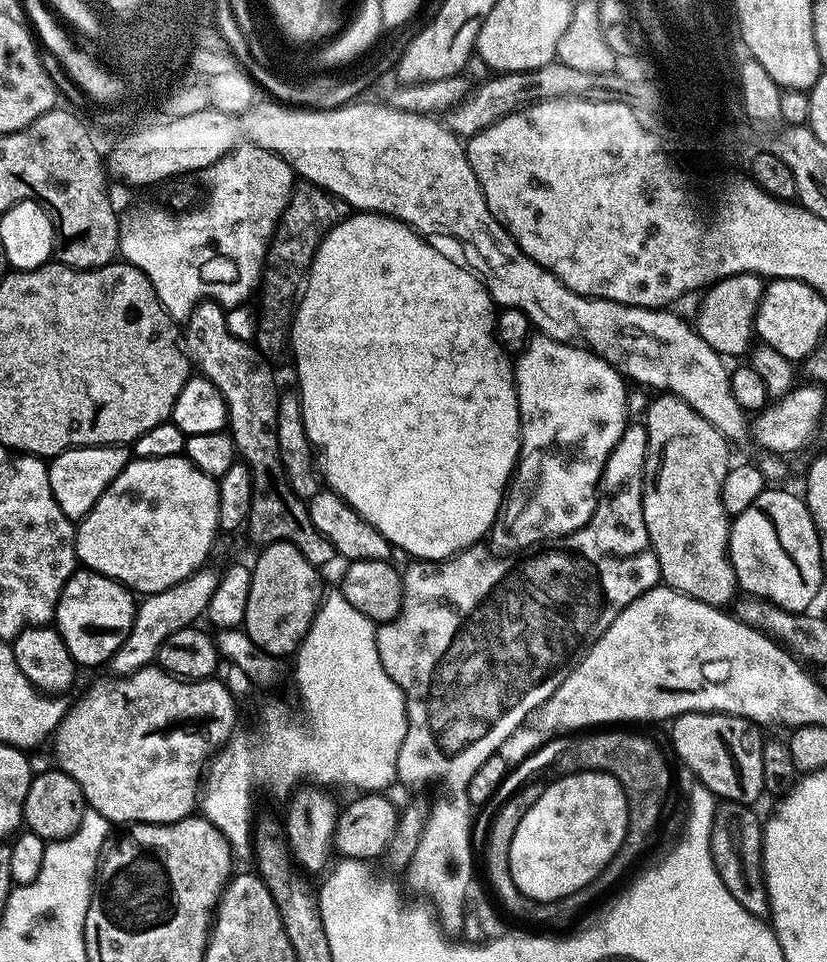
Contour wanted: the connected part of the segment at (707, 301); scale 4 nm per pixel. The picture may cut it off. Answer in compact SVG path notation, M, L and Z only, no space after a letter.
M753 272L727 276L711 285L703 293L704 301L696 312L696 320L694 319L696 333L700 335L702 342L706 342L706 346L710 346L724 358L740 356L744 351L745 355L754 340L756 307L760 305L764 286L765 281Z

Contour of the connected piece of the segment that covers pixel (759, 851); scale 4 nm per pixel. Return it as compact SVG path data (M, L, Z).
M724 802L714 814L714 826L710 834L710 850L718 870L718 878L742 902L746 910L761 918L768 916L768 891L764 885L764 830L761 817L756 817L755 807L746 804Z

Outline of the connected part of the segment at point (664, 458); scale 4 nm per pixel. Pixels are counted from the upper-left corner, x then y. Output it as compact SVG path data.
M667 394L657 395L657 400L642 417L648 429L648 453L644 463L644 493L642 514L646 518L649 544L653 540L728 540L730 517L722 506L722 482L730 467L729 441L702 414L695 412L682 398Z

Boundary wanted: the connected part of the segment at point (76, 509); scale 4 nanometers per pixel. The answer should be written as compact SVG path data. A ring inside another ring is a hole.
M95 444L89 448L68 448L62 454L47 461L50 474L50 490L54 490L54 502L62 506L62 514L74 522L83 520L92 509L94 502L118 478L118 474L128 465L130 452L127 447L114 444Z

